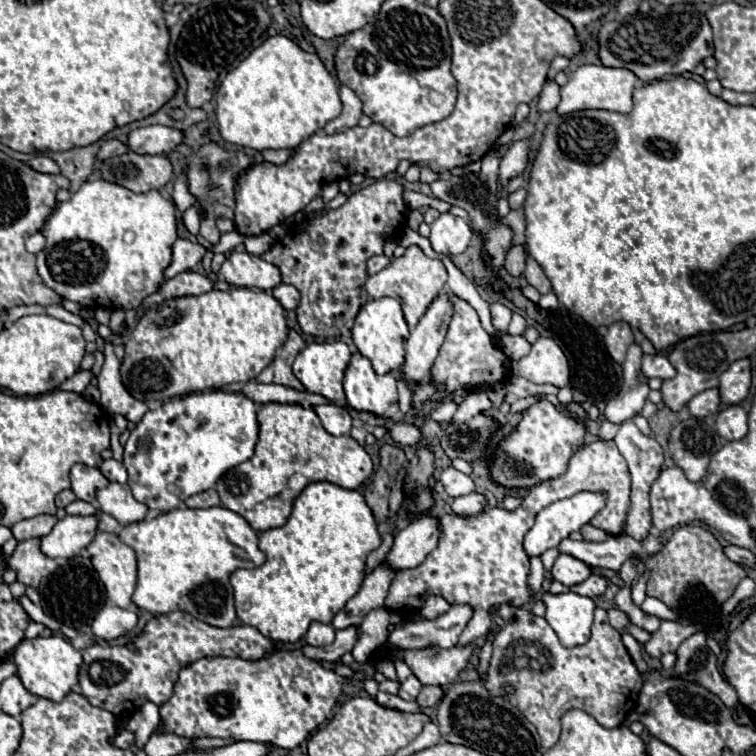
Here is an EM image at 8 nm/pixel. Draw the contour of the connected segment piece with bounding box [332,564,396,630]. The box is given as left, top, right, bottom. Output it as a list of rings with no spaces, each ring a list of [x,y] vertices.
[[[378,566],[372,574],[368,574],[360,586],[360,590],[346,602],[344,610],[340,610],[334,620],[332,626],[336,630],[348,628],[348,626],[360,626],[364,616],[374,610],[380,608],[384,604],[384,598],[388,594],[388,586],[392,582],[392,578],[396,576],[396,572],[392,572],[388,566]]]

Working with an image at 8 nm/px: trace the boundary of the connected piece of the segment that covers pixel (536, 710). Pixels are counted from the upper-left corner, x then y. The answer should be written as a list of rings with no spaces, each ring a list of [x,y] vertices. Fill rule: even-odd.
[[[500,604],[498,614],[504,620],[504,628],[492,642],[490,666],[480,682],[494,696],[508,696],[510,704],[536,726],[544,748],[552,748],[558,742],[560,718],[574,708],[584,710],[604,728],[616,728],[624,722],[636,706],[642,684],[620,632],[608,624],[606,610],[596,608],[592,638],[576,648],[564,648],[548,622],[524,606]],[[506,684],[514,686],[516,694],[506,692]]]

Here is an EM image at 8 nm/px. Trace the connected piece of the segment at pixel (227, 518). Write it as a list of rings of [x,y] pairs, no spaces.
[[[214,506],[206,510],[176,508],[152,520],[128,524],[118,536],[124,544],[134,548],[138,558],[138,584],[132,596],[138,609],[148,610],[152,614],[182,610],[194,616],[196,620],[202,620],[210,626],[220,626],[220,628],[230,628],[238,620],[234,612],[234,596],[232,596],[228,576],[238,568],[256,568],[266,562],[264,552],[258,548],[258,534],[240,514],[224,506]]]

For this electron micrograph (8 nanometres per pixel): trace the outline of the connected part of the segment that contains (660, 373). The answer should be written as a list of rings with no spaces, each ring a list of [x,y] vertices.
[[[644,354],[642,372],[646,374],[646,378],[662,378],[662,380],[676,376],[676,368],[668,362],[664,354],[654,354],[654,356]]]

